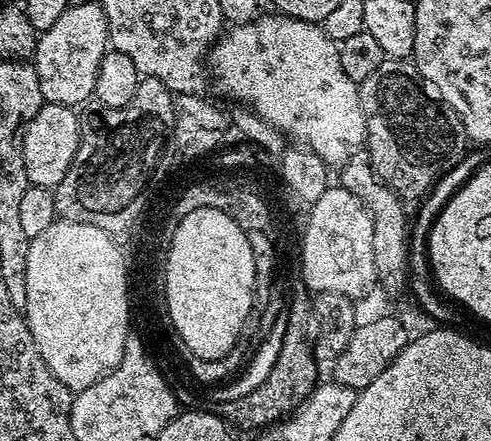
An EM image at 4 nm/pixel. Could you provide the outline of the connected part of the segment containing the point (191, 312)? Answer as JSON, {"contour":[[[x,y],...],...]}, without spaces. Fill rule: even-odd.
{"contour":[[[196,209],[184,215],[171,235],[164,264],[164,284],[167,311],[180,340],[194,356],[204,360],[220,360],[239,344],[238,336],[249,315],[256,292],[254,256],[246,232],[220,209]]]}

